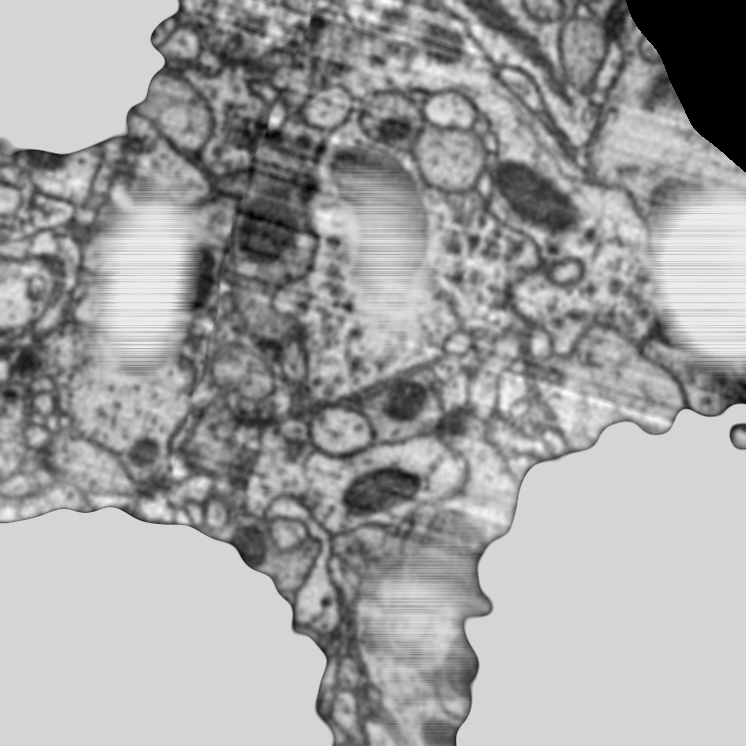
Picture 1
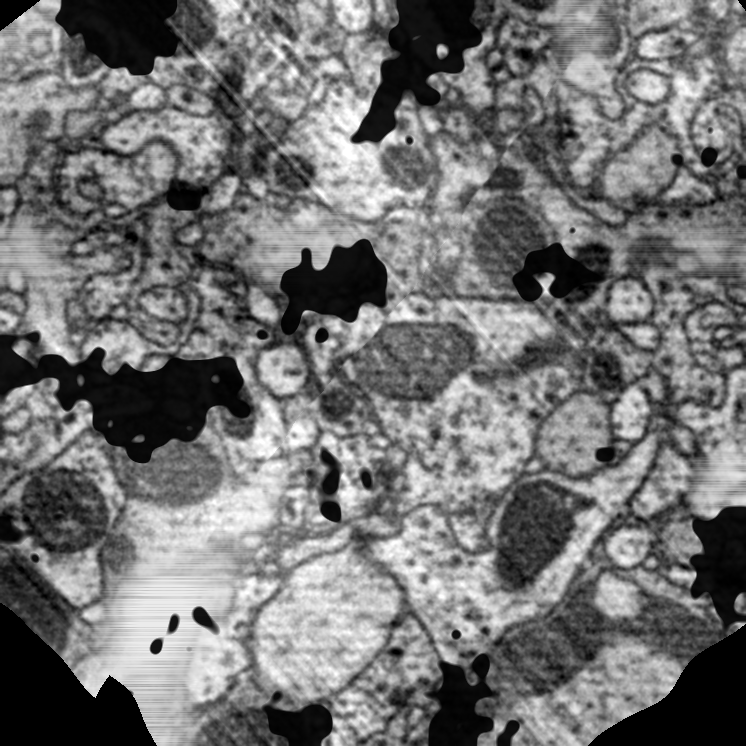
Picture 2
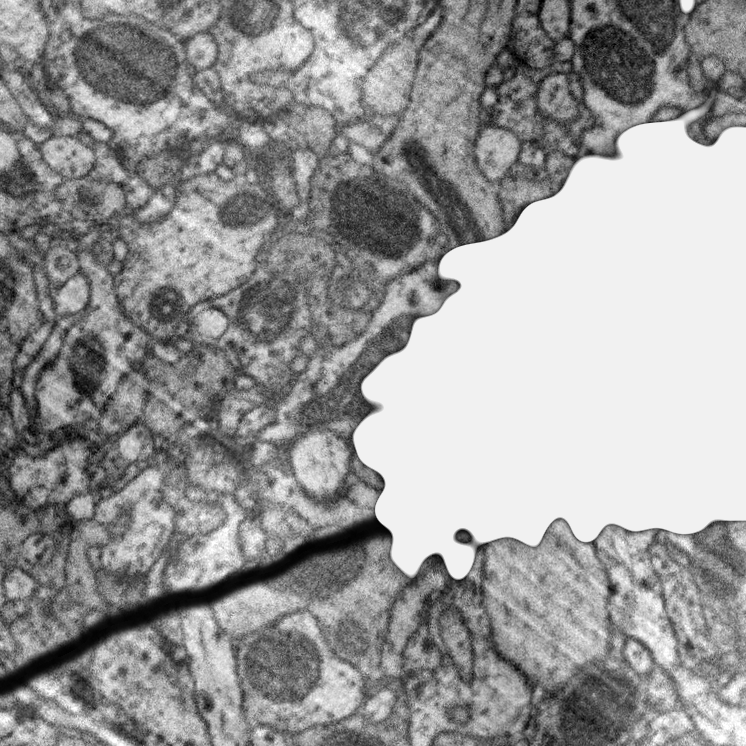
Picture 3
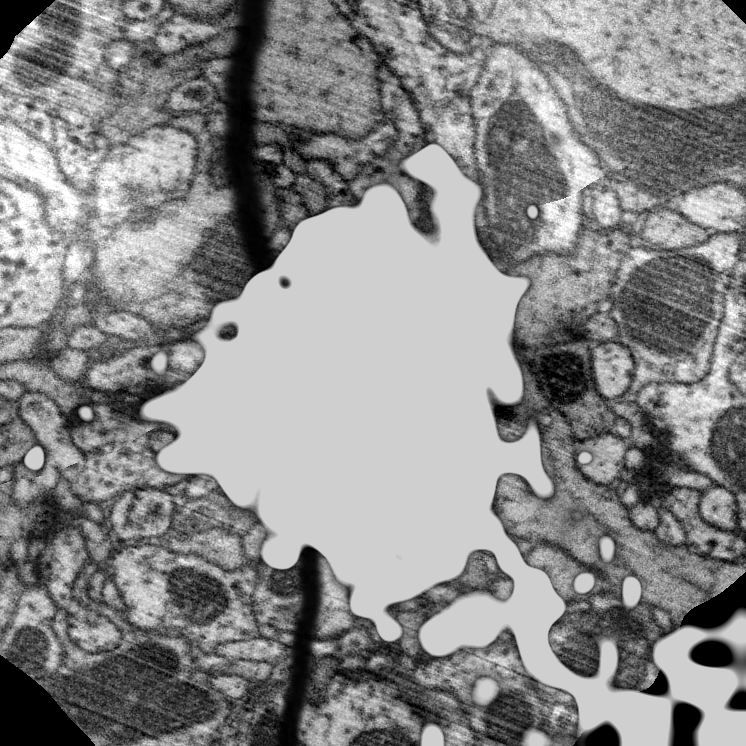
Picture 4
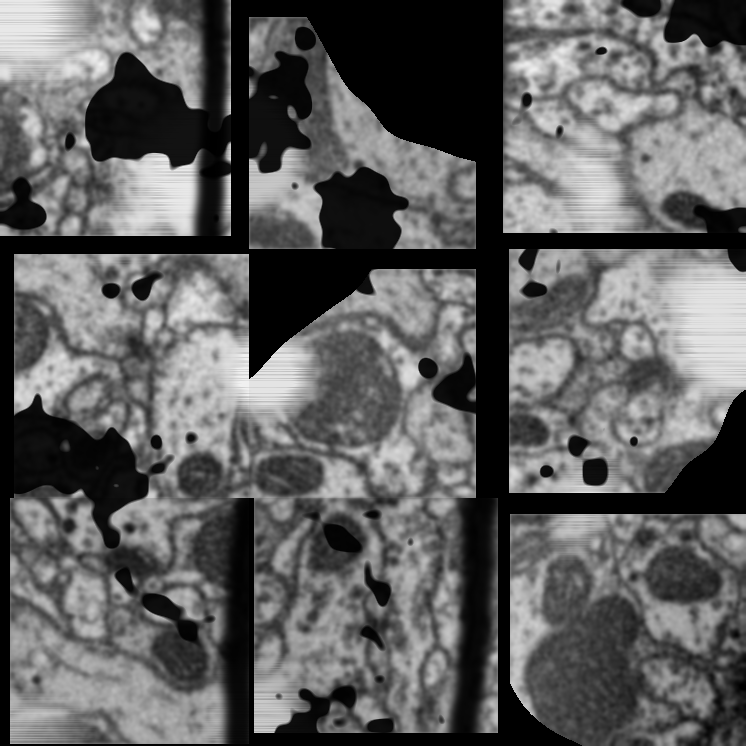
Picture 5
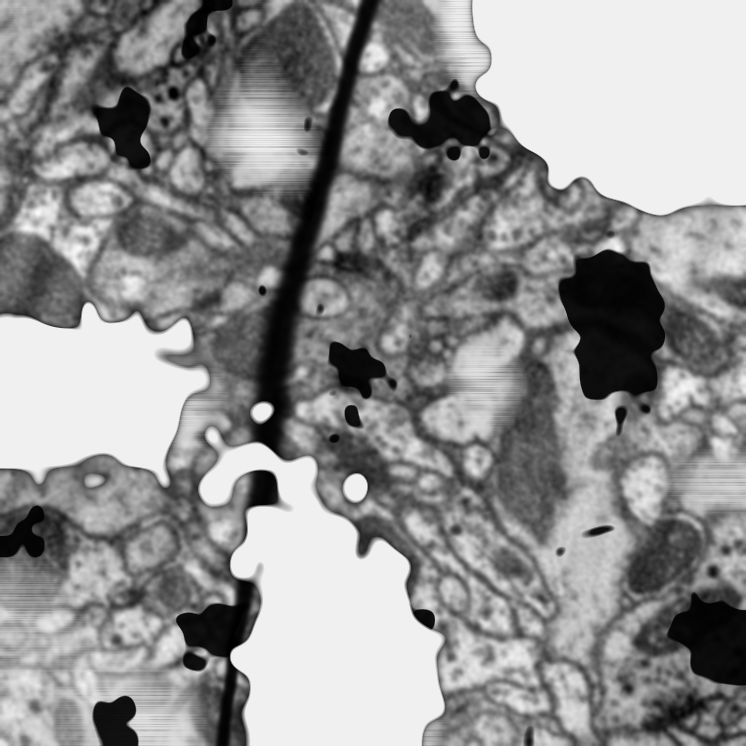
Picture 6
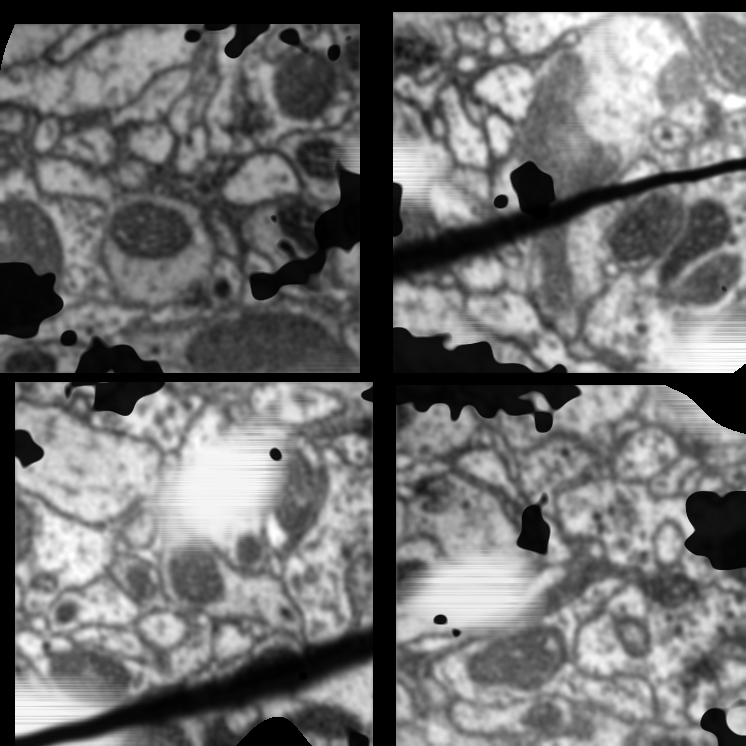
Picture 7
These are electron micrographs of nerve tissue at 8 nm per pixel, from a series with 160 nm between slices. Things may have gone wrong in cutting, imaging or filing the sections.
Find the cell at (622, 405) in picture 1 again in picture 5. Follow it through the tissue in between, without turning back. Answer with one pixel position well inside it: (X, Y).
(700, 173)

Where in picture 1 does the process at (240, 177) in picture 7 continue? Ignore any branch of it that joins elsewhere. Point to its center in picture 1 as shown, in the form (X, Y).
(446, 109)

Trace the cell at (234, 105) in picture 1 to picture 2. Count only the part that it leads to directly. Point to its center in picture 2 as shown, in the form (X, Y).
(686, 191)

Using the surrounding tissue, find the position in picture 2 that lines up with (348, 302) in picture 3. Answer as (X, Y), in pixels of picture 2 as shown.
(431, 286)

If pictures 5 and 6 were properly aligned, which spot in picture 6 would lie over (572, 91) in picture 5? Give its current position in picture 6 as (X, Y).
(534, 238)

